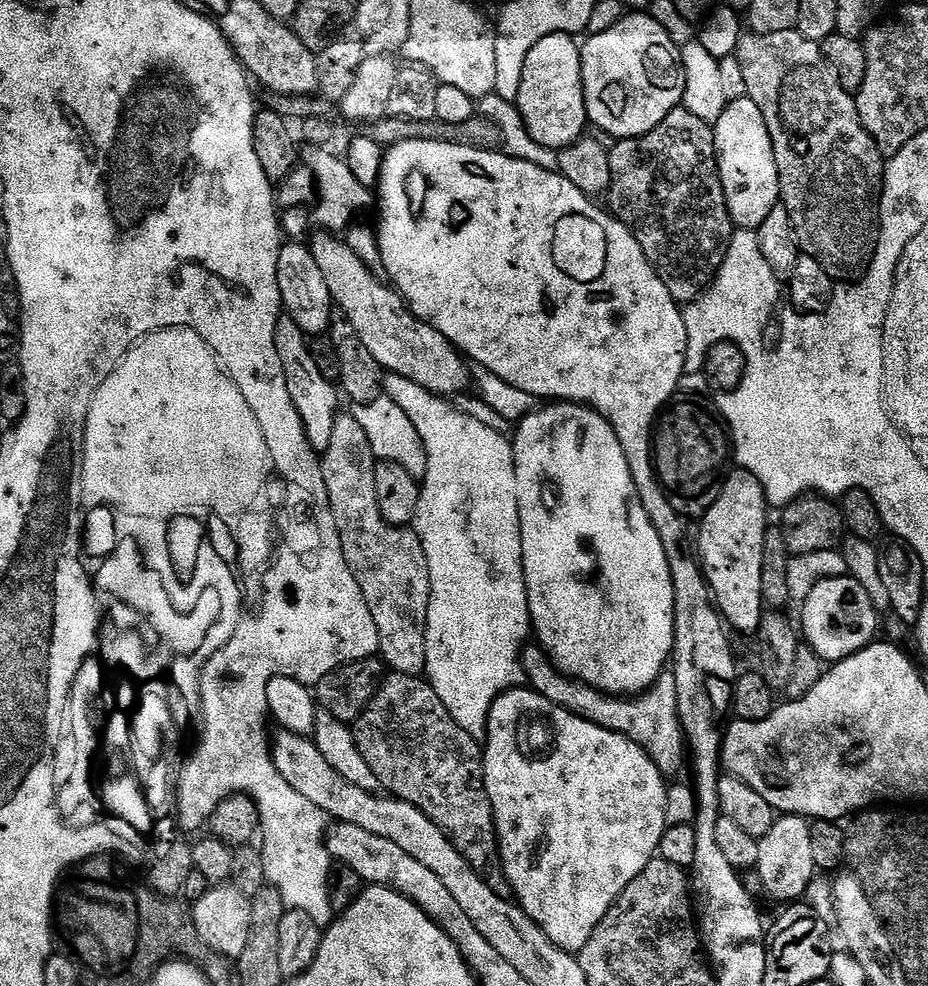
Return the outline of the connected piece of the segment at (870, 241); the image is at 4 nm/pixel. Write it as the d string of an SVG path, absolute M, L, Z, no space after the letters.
M795 30L761 36L744 34L737 42L734 55L742 68L747 96L762 110L772 139L780 183L779 203L788 212L797 249L814 258L833 281L851 281L871 261L878 236L877 196L886 167L885 161L880 161L881 149L862 126L855 99L829 80L819 43L808 41Z

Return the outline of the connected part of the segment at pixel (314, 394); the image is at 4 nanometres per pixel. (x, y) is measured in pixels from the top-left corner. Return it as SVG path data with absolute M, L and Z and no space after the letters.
M287 314L281 315L274 330L274 346L284 367L286 386L290 390L290 398L298 410L310 446L315 448L317 453L323 454L326 446L330 444L330 433L338 415L338 388L329 377L320 373L318 366L314 366L308 353L308 341L309 337L305 336L304 331Z

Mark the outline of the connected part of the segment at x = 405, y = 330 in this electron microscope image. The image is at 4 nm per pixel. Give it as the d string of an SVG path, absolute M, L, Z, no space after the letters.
M323 230L316 234L310 240L310 247L314 262L318 262L318 270L322 270L322 278L326 278L333 305L347 320L362 346L370 350L374 362L378 362L385 373L410 378L437 396L452 398L463 393L467 389L464 387L470 384L470 370L467 365L464 366L465 361L456 347L434 330L434 326L419 320L404 303L400 293L376 277L343 239Z

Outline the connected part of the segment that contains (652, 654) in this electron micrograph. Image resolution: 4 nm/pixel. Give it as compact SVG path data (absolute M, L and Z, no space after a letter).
M552 402L547 406L540 406L529 413L527 417L515 425L514 435L511 437L512 453L514 454L514 466L516 467L516 497L518 498L518 518L520 519L520 537L522 538L522 566L524 567L524 583L526 584L526 594L528 595L528 609L532 619L530 628L534 633L535 643L543 648L544 655L550 661L556 671L567 676L569 680L579 680L581 684L587 684L588 687L596 689L597 692L605 696L614 696L617 698L632 698L641 692L647 691L657 683L660 671L669 667L672 659L672 647L674 646L674 586L670 578L670 566L666 558L666 550L662 546L662 538L658 538L658 530L650 526L650 518L646 518L646 510L642 510L640 500L636 497L634 482L630 478L630 468L626 462L626 456L622 454L622 446L614 434L614 430L596 412L595 408L586 408L583 404L574 404L571 402Z

